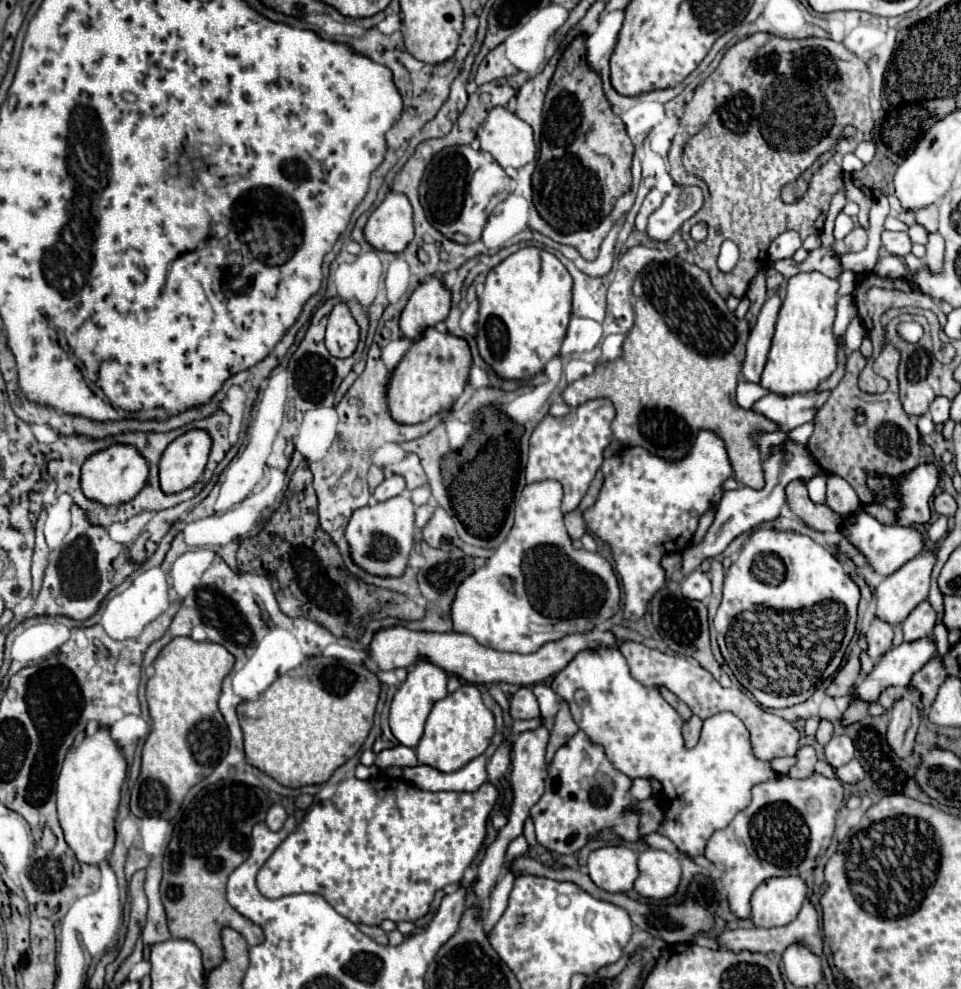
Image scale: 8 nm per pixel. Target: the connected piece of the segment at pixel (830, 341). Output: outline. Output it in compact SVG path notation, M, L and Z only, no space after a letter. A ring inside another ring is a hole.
M801 272L789 278L787 294L777 316L771 352L761 376L761 386L777 394L807 394L835 372L833 322L837 314L839 282L821 272Z

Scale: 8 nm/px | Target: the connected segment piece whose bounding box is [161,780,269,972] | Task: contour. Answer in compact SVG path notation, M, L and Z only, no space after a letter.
M219 780L191 800L175 826L175 836L163 862L161 900L167 910L171 936L195 942L203 952L207 972L217 968L224 959L221 932L225 926L241 932L249 946L265 940L261 926L241 916L227 902L225 884L229 874L249 856L251 828L265 820L267 808L269 800L261 788Z

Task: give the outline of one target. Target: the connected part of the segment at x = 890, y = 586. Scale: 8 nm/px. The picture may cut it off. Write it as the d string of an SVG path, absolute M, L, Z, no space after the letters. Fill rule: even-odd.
M923 550L913 560L909 560L905 566L901 566L895 574L887 576L875 590L877 616L887 620L889 624L899 624L921 600L927 600L927 594L931 588L931 570L935 562L937 562L937 550Z

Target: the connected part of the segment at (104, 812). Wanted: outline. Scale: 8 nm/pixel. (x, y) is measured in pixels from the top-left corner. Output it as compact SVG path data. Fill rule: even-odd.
M99 728L91 736L85 734L79 746L71 746L67 750L61 774L56 780L55 796L65 840L79 862L99 864L111 852L115 844L113 822L125 776L127 760L121 746L111 738L109 728Z

